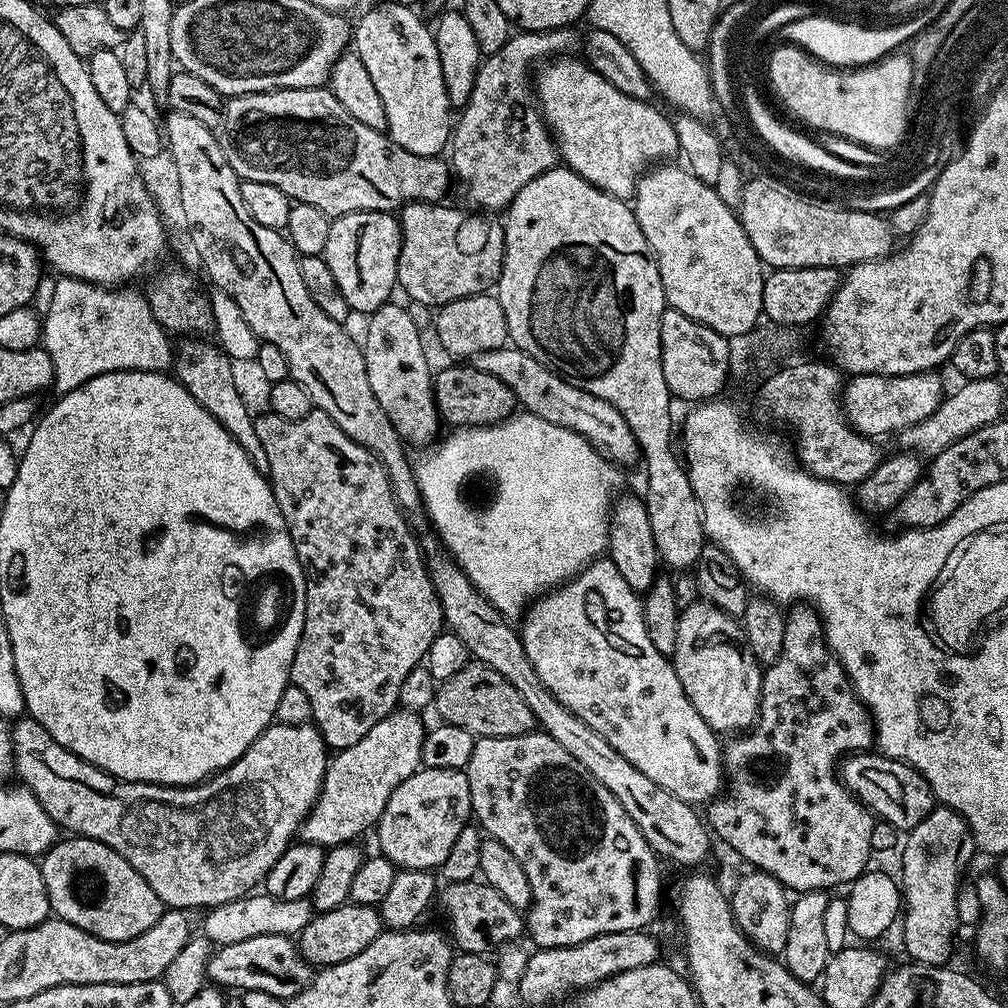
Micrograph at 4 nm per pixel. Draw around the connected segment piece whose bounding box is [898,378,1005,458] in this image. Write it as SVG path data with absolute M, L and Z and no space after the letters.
M996 378L964 380L953 396L952 393L945 395L939 408L934 410L934 414L930 414L930 418L922 418L922 422L899 432L899 447L921 457L931 458L942 454L942 450L946 450L954 442L966 438L966 434L974 434L974 430L982 430L988 424L995 424L1005 415L1004 388L999 382L1001 383Z

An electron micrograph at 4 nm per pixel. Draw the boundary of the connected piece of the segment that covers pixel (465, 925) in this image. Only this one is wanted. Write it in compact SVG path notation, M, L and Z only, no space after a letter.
M479 879L467 880L461 884L445 883L438 900L439 903L444 903L444 916L448 919L447 931L451 943L460 952L488 954L491 953L491 948L500 948L525 935L526 920L521 909L510 906L510 902L506 902L506 898L502 898L494 886Z

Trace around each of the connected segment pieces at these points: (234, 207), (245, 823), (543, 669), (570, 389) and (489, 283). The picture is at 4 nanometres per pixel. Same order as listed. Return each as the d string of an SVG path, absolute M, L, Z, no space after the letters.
M169 111L167 115L162 120L166 152L167 155L172 155L171 163L178 170L182 205L186 210L186 232L192 244L198 248L203 271L208 272L217 289L224 291L238 304L254 334L263 343L278 346L278 350L286 354L289 377L304 387L306 394L310 394L313 405L325 412L351 440L373 452L383 462L392 487L393 500L404 513L409 525L416 526L419 520L425 519L426 513L420 499L414 464L411 459L408 461L409 449L405 441L401 440L398 430L392 425L382 406L378 406L374 390L370 390L363 347L353 340L345 325L326 318L326 314L322 314L322 310L314 306L314 298L310 298L310 290L306 290L302 282L300 256L288 241L287 235L270 226L258 226L258 222L250 218L250 210L246 210L246 202L242 202L241 179L230 166L217 133L198 122L198 118L190 118L190 114Z
M20 718L11 725L12 745L16 755L15 775L19 777L25 788L35 794L42 810L50 814L50 818L65 833L85 836L91 840L102 842L106 846L113 848L138 874L142 874L144 881L158 894L161 905L172 910L193 910L192 908L202 908L209 910L216 908L220 904L226 904L231 900L249 895L263 881L265 874L282 858L282 854L288 849L288 845L297 839L300 826L308 816L308 811L316 804L320 797L320 787L324 781L324 775L328 769L330 759L330 749L325 744L323 738L311 723L306 724L277 724L275 722L268 725L268 729L252 743L228 768L217 772L215 776L201 780L199 784L185 784L183 786L173 786L170 784L138 784L135 780L118 780L108 772L103 772L101 768L95 768L90 762L86 762L80 756L75 756L69 748L63 748L54 737L49 734L39 722L31 718Z
M607 558L594 560L571 580L553 588L550 592L545 592L542 596L537 596L528 605L519 621L518 631L522 646L526 650L526 658L530 658L530 663L534 665L538 678L542 678L546 690L550 690L550 694L554 694L554 698L558 698L558 702L562 702L562 706L566 706L566 710L570 710L570 714L582 718L582 722L586 722L586 726L590 726L591 729L598 730L598 734L602 734L602 738L606 738L606 742L610 742L610 746L614 746L614 750L618 750L618 754L622 754L622 758L626 758L626 762L630 762L630 766L638 766L638 770L642 770L642 774L646 774L646 778L650 778L650 782L662 786L662 790L674 794L679 800L685 800L687 804L693 806L707 805L713 798L721 795L726 784L726 777L722 759L722 744L716 741L719 740L717 733L712 731L712 727L702 718L702 714L698 714L698 710L694 710L690 698L686 698L686 690L682 690L682 682L678 682L678 674L672 667L671 659L658 654L658 650L654 650L654 642L650 642L650 634L646 634L644 606L641 597L626 583L626 578L622 578L618 566L614 566L612 560Z
M505 346L498 350L488 350L471 357L470 364L504 382L513 391L523 411L532 412L538 418L546 418L546 422L554 422L554 426L582 434L586 442L590 442L605 458L617 465L625 466L641 459L640 447L626 418L622 418L622 414L618 414L610 402L574 386L553 368L547 368L538 362L538 358L526 354L521 348Z
M413 200L399 209L398 219L400 222L400 253L398 254L398 270L396 271L396 283L400 284L409 295L410 300L422 302L431 310L439 310L445 304L454 302L458 298L470 298L487 293L500 279L500 271L504 265L504 226L498 219L491 220L488 214L472 214L476 216L467 216L460 208L447 208L444 202L429 202L426 200Z

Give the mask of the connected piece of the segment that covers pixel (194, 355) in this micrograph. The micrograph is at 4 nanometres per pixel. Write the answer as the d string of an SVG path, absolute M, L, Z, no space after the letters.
M186 340L177 349L174 358L174 372L177 379L184 388L190 390L190 394L208 413L214 415L223 428L238 442L246 451L247 456L254 463L255 469L259 473L267 475L269 472L269 462L267 461L266 450L262 447L257 434L254 431L255 421L246 406L242 403L240 395L234 385L232 375L232 360L227 354L213 343L202 340Z

